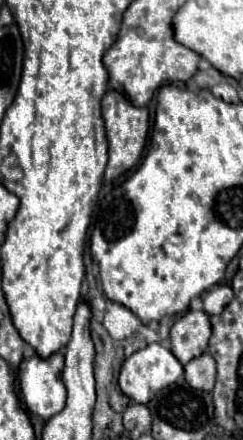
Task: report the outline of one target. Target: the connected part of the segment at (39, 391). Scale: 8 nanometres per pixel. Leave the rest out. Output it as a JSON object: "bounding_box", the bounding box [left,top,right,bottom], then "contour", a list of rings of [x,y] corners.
{"bounding_box":[19,352,65,420],"contour":[[[55,352],[49,358],[33,354],[19,364],[19,384],[25,406],[29,412],[49,420],[65,406],[65,386],[61,382],[63,352]]]}

